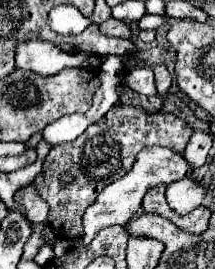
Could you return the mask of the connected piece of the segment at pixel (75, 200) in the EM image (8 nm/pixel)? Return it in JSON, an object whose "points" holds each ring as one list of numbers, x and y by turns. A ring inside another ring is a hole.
{"points":[[115,104,105,118,91,124,77,140,53,146,43,160,41,174,35,180,39,196,49,204,47,222,51,230,63,238,83,236,82,216,91,200,96,200,101,188,117,176,125,176,131,170,135,156,147,144,161,144,175,152,183,152,191,132,193,130,173,114,145,114,141,108],[61,174,69,174,73,180,63,184]]}

